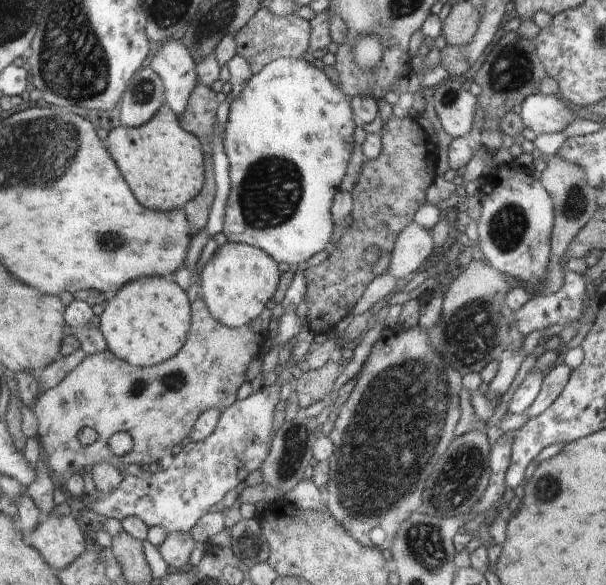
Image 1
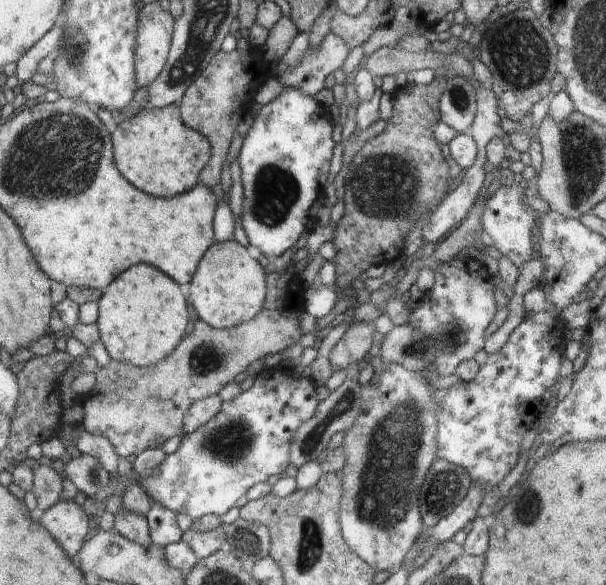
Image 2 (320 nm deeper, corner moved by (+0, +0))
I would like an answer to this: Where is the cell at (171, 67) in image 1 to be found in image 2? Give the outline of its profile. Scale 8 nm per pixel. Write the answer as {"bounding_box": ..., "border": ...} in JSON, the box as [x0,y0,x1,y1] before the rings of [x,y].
{"bounding_box":[135,2,174,86],"border":[[[159,2],[148,3],[142,4],[139,22],[135,54],[137,82],[142,86],[148,86],[152,81],[157,80],[162,69],[168,64],[169,50],[172,48],[174,18],[168,11],[162,9]]]}

